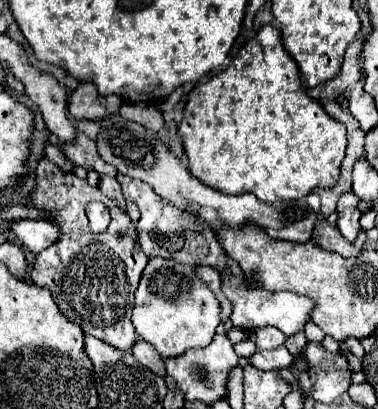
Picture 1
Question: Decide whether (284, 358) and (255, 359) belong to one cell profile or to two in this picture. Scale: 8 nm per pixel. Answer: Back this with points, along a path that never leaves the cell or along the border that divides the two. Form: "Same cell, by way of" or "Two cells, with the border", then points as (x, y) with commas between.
Same cell, by way of (260, 362)

